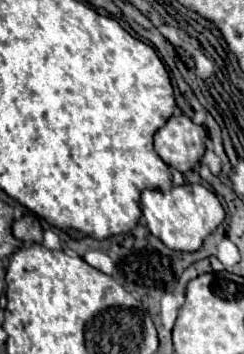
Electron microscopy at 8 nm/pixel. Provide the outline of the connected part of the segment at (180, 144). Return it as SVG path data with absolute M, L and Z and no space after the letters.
M177 115L155 133L155 151L169 167L187 173L201 161L205 137L207 133L201 125L195 125L185 115Z

